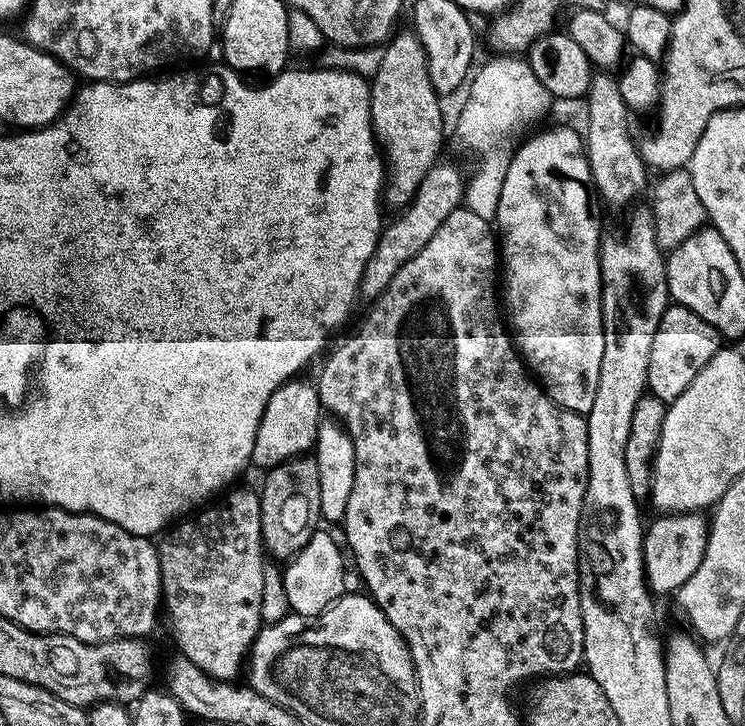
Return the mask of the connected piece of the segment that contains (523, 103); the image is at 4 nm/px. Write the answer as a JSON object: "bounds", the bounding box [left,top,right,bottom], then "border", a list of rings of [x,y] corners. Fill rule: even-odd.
{"bounds":[456,54,554,222],"border":[[[496,54],[484,65],[471,73],[466,84],[468,97],[456,116],[456,140],[472,156],[480,161],[464,186],[463,207],[470,209],[478,218],[492,222],[496,219],[498,198],[502,198],[502,182],[506,182],[506,170],[514,151],[512,139],[527,124],[532,124],[551,104],[554,98],[538,82],[527,59],[516,54]]]}

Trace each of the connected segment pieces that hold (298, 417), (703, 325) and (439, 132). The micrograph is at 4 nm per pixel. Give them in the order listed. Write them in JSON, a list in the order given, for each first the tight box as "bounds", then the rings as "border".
[{"bounds":[252,378,322,470],"border":[[[293,378],[284,381],[274,394],[266,402],[266,410],[262,410],[262,422],[258,422],[258,434],[254,434],[254,450],[252,451],[252,464],[260,467],[260,470],[267,470],[278,466],[282,462],[292,460],[296,456],[311,453],[316,447],[316,435],[318,426],[322,419],[322,405],[320,394],[315,383],[307,384],[304,378]]]},{"bounds":[647,306,722,402],"border":[[[670,306],[662,314],[662,322],[658,322],[658,330],[654,330],[654,343],[650,346],[650,366],[648,367],[647,391],[659,400],[671,402],[694,382],[694,374],[714,358],[716,351],[722,346],[720,333],[714,330],[698,314],[688,308]]]},{"bounds":[370,31,444,210],"border":[[[397,31],[387,41],[380,53],[378,70],[370,77],[372,129],[386,165],[382,196],[396,210],[403,209],[414,198],[422,178],[426,178],[429,170],[441,159],[440,147],[444,144],[442,97],[430,82],[428,59],[422,50],[422,42],[415,31],[407,31]]]}]

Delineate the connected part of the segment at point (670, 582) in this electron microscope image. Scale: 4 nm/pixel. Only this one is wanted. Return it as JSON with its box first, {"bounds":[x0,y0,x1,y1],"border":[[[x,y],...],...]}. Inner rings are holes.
{"bounds":[644,512,710,594],"border":[[[699,512],[660,514],[655,518],[657,520],[649,523],[644,533],[644,575],[653,593],[675,594],[690,574],[698,570],[698,562],[702,562],[702,554],[706,554],[710,524]]]}

